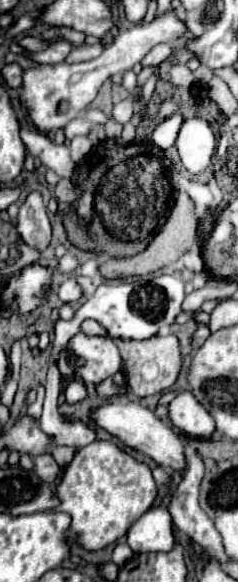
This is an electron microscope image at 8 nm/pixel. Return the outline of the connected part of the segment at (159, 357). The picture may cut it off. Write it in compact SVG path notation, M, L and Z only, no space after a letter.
M153 335L149 339L143 341L135 341L135 339L115 339L119 351L121 351L121 359L123 359L123 375L127 377L127 385L133 391L133 395L137 397L147 397L147 395L155 395L155 393L163 393L165 389L169 389L181 369L181 353L179 353L179 341L175 335Z

